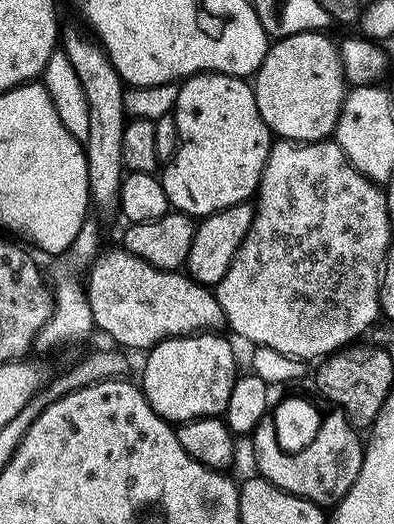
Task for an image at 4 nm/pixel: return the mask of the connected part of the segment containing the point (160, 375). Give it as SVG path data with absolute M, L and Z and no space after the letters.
M205 332L193 336L175 336L172 340L163 340L146 353L147 365L143 368L141 387L147 401L158 416L168 422L196 420L202 416L219 416L226 410L226 403L233 391L237 371L235 371L235 352L225 337L215 332Z

